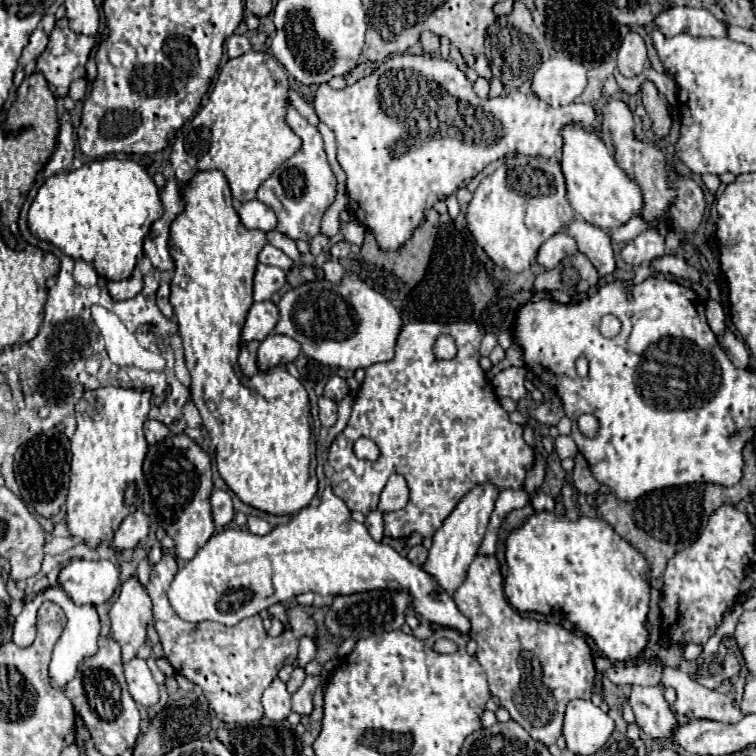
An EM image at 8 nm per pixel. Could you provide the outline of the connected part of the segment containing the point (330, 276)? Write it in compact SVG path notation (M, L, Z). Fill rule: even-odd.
M327 260L323 264L322 270L324 279L330 280L330 282L336 282L336 280L340 280L340 276L344 276L344 268L337 260Z

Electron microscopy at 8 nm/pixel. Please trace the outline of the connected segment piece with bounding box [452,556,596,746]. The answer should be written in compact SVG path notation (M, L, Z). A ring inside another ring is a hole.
M476 556L468 568L466 580L454 592L452 598L458 610L472 622L470 638L478 644L476 660L486 670L492 696L500 700L500 706L504 706L510 712L512 720L516 720L534 740L542 742L544 746L554 744L558 736L562 736L562 720L566 704L574 699L589 700L594 692L596 668L586 640L576 636L574 632L568 632L558 624L522 618L504 596L502 574L496 556Z

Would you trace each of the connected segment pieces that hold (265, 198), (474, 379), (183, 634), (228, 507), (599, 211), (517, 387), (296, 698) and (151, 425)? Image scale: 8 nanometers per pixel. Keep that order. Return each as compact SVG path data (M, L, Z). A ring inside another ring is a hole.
M290 102L286 108L286 124L292 128L296 136L302 138L302 146L292 158L288 158L280 168L276 168L270 178L266 178L260 184L258 200L276 212L276 218L278 218L276 230L280 230L292 240L310 242L310 238L320 232L320 218L324 210L328 210L334 202L336 176L330 170L330 164L326 160L320 132L302 114L298 114L298 110Z
M410 322L410 324L406 324L406 326L402 328L400 336L398 336L398 344L396 344L396 356L394 356L394 360L384 362L384 364L374 364L374 366L366 368L366 378L364 378L364 382L362 382L362 386L360 386L358 398L354 400L352 416L350 416L346 428L344 428L344 430L332 440L332 444L328 446L328 464L334 468L334 476L330 478L332 492L334 492L336 496L340 496L340 498L346 502L346 506L348 506L350 510L358 510L358 512L362 512L362 514L368 514L368 512L376 510L376 508L378 508L380 492L382 492L382 488L384 488L388 476L390 476L390 474L402 474L402 476L406 478L406 484L408 484L408 488L410 488L410 500L408 500L408 504L406 504L402 510L386 512L386 514L384 514L384 536L388 536L388 538L406 538L406 536L410 536L412 532L418 532L418 534L422 534L424 538L432 538L434 532L436 532L436 530L442 526L442 522L448 518L448 514L454 510L454 506L460 502L460 498L462 498L472 486L476 486L476 484L480 484L480 482L486 482L486 480L492 480L492 482L498 484L502 490L508 488L508 486L512 486L512 488L520 488L522 482L524 482L524 476L526 476L528 468L530 468L532 462L534 462L534 452L532 452L532 448L522 440L522 426L512 424L512 422L508 420L508 414L502 410L498 398L496 398L494 392L492 392L490 382L486 380L484 370L482 370L482 366L480 366L480 352L478 352L478 348L480 348L482 336L484 336L484 334L482 334L482 332L478 330L478 326L472 324L472 322L454 322L454 324ZM440 334L452 334L452 338L456 340L458 356L456 356L454 360L436 360L436 358L434 358L432 344L434 344L434 340L436 340ZM362 436L364 436L364 438L370 438L370 440L376 442L376 446L380 448L380 456L378 456L378 460L370 462L370 460L360 460L360 458L356 458L352 446L354 446L354 442L356 442L358 438L362 438Z
M166 552L162 560L152 568L150 582L146 586L154 606L154 626L160 634L160 642L164 646L168 662L178 674L182 674L184 678L188 678L190 682L198 684L204 690L204 696L210 708L216 712L218 720L226 724L260 720L264 716L260 702L262 692L272 684L272 680L278 676L278 670L284 664L294 664L302 636L316 640L318 630L314 618L300 604L286 608L290 628L284 630L278 638L259 634L259 628L253 627L249 630L250 625L257 623L256 616L244 619L230 628L220 626L216 622L198 622L198 624L184 622L180 620L180 616L176 616L166 598L168 582L174 580L176 572L178 566L174 554Z
M214 490L210 496L210 502L212 502L212 516L214 516L216 528L218 530L226 528L234 520L234 508L232 508L230 494L224 490Z
M566 126L562 136L564 146L560 166L566 178L568 202L574 212L602 230L624 226L630 218L642 216L644 198L640 186L614 162L610 152L604 148L604 142L594 132L580 126Z
M508 368L492 378L492 386L498 398L508 396L512 400L522 400L528 392L524 388L524 368Z
M306 676L302 688L292 696L292 710L300 716L312 714L312 696L320 684L320 676Z
M148 420L146 424L144 424L144 434L146 434L146 440L148 440L148 444L150 446L154 446L154 444L158 444L158 442L162 442L168 434L170 434L170 430L162 424L162 422L156 422L156 420Z

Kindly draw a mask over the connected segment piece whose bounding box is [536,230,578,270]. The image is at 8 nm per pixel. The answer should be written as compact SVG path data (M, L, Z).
M564 230L564 232L558 232L556 236L552 236L550 240L546 240L536 256L536 262L540 266L544 266L546 270L552 270L556 268L566 256L572 256L576 254L578 248L576 248L576 240Z

